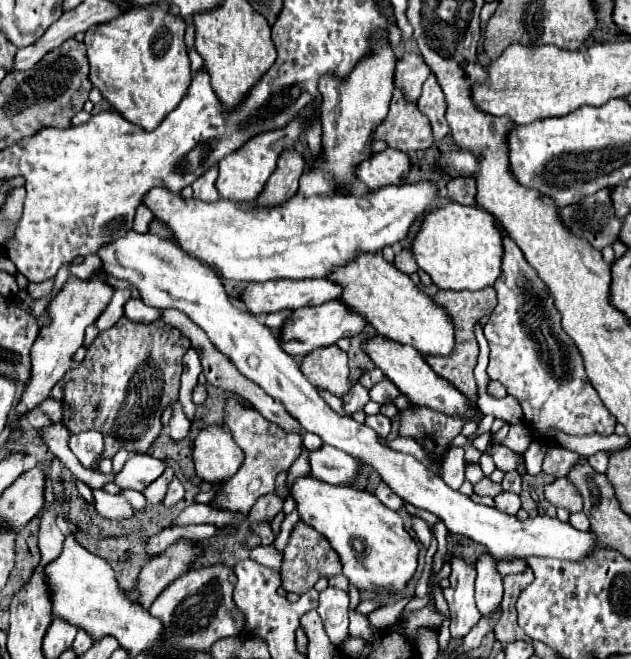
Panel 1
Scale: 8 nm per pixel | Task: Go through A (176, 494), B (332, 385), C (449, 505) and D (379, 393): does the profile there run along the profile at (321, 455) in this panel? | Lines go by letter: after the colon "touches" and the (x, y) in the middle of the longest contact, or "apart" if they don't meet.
A: apart
B: apart
C: touches (343, 451)
D: apart

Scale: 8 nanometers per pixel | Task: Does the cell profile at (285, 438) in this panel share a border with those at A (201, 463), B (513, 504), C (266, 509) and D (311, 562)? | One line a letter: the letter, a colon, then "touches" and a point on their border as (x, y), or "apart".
A: touches (242, 450)
B: apart
C: touches (256, 501)
D: apart

